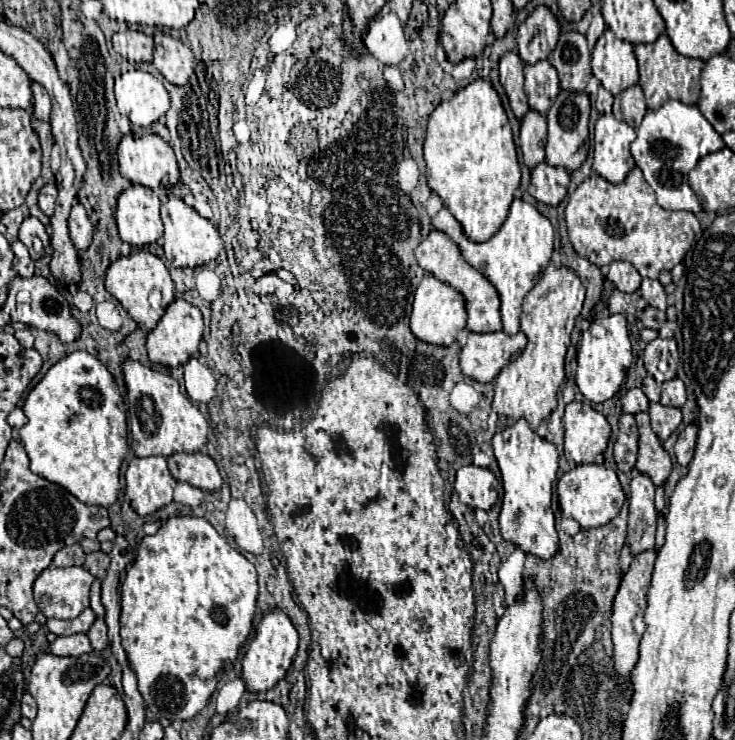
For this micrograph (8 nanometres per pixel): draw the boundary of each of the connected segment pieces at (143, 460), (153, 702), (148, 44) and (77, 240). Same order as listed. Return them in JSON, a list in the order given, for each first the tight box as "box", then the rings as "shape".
[{"box":[126,455,176,515],"shape":[[[160,455],[134,457],[126,469],[126,497],[130,499],[138,515],[150,515],[152,511],[172,501],[176,479],[166,467],[166,459]]]},{"box":[120,515,258,721],"shape":[[[188,515],[186,517],[172,517],[154,535],[146,535],[142,539],[142,543],[138,545],[136,561],[128,569],[126,579],[122,583],[122,597],[120,597],[120,603],[122,603],[122,615],[120,615],[122,629],[120,629],[120,635],[122,635],[122,645],[124,645],[126,653],[128,653],[130,663],[132,663],[132,669],[134,669],[134,673],[138,677],[138,689],[140,689],[140,693],[142,693],[142,697],[146,701],[146,707],[150,711],[154,711],[160,719],[164,717],[168,721],[176,721],[176,719],[184,721],[184,719],[194,717],[198,711],[202,711],[208,705],[208,699],[214,693],[216,683],[220,679],[218,673],[222,671],[226,661],[234,661],[236,659],[240,645],[250,635],[252,619],[254,619],[254,611],[256,611],[256,595],[258,595],[258,583],[256,583],[254,565],[244,555],[240,555],[234,547],[230,547],[230,543],[206,519],[188,517]]]},{"box":[112,29,154,63],"shape":[[[136,29],[115,33],[112,36],[114,50],[131,63],[152,62],[154,52],[153,37]]]},{"box":[68,203,92,251],"shape":[[[76,203],[70,211],[68,217],[68,227],[70,227],[70,239],[78,251],[86,251],[90,241],[92,241],[92,223],[80,203]]]}]

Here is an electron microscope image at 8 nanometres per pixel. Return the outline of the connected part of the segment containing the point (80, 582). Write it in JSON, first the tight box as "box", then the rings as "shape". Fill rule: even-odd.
{"box":[34,567,94,619],"shape":[[[48,567],[44,569],[38,579],[34,581],[34,599],[40,607],[40,611],[50,619],[50,617],[58,617],[58,619],[76,619],[88,605],[88,593],[90,593],[90,585],[94,581],[94,575],[88,573],[84,567],[66,567],[66,569],[58,569],[58,567]]]}

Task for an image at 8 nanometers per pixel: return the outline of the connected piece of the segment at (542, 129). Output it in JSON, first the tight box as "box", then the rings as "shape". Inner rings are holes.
{"box":[520,109,546,169],"shape":[[[530,109],[520,121],[520,149],[524,163],[530,169],[544,161],[544,143],[546,143],[546,117]]]}

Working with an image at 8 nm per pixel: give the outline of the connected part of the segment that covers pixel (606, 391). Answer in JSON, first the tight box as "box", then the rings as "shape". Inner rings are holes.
{"box":[576,315,632,403],"shape":[[[610,315],[606,319],[592,321],[590,329],[582,333],[576,361],[578,361],[576,385],[584,395],[584,399],[592,403],[604,403],[612,399],[614,393],[620,389],[626,371],[632,365],[632,347],[630,347],[624,315]]]}

